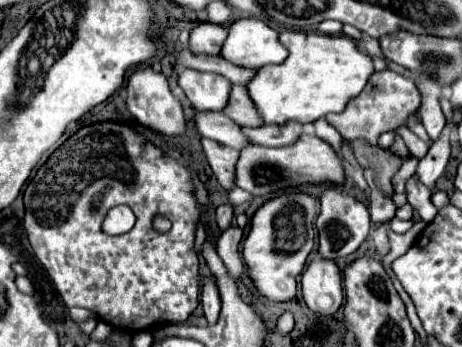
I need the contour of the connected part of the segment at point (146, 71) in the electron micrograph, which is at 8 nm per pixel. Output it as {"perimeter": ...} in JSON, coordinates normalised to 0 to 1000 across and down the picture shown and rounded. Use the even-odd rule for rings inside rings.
{"perimeter":[[[297,196],[284,219],[279,219],[279,242],[275,242],[275,317],[284,323],[284,334],[314,369],[340,375],[366,398],[383,398],[396,392],[405,375],[405,346],[396,329],[396,305],[387,288],[374,282],[370,259],[366,259],[366,236],[353,213],[327,202],[327,196]]]}

